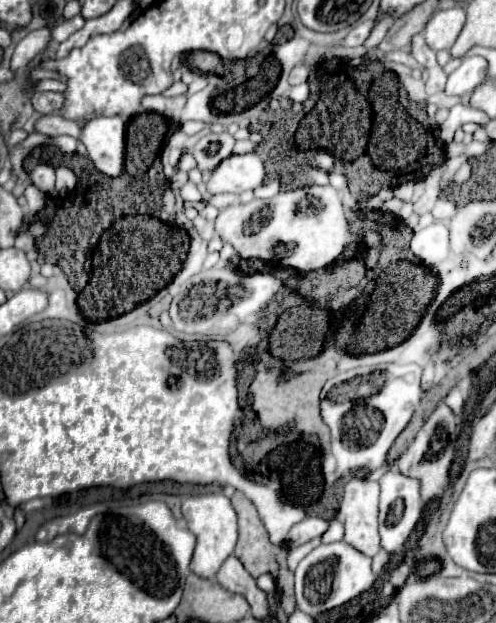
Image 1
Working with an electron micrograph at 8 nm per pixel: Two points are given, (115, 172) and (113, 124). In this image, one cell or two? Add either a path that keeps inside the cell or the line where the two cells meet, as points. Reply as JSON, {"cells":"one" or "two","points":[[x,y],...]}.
{"cells":"one","points":[[115,147]]}

